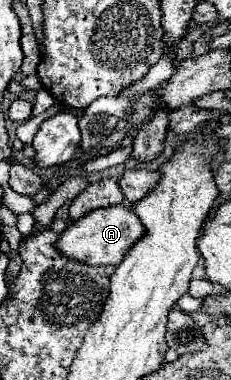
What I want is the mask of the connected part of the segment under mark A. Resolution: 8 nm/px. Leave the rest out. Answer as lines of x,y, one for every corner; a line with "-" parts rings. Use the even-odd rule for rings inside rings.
111,205
111,207
103,207
97,211
91,211
89,215
81,217
79,221
69,221
67,229
59,235
59,239
55,241
55,249
77,261
77,263
85,263
85,265
119,265
123,255
127,253
127,249
145,233
143,223
139,221
139,217
123,205

